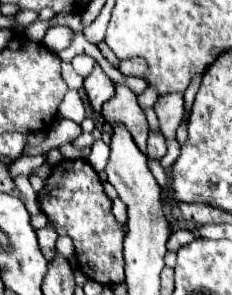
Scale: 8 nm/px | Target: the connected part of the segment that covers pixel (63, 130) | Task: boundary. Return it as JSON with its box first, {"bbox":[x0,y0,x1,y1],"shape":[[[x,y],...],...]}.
{"bbox":[22,119,82,156],"shape":[[[62,119],[62,121],[58,121],[58,123],[48,131],[46,141],[42,141],[40,145],[36,145],[35,147],[25,147],[22,156],[44,155],[48,153],[50,149],[54,149],[54,147],[72,143],[80,133],[82,133],[82,129],[80,129],[78,123],[74,123],[74,121],[70,121],[70,119]]]}

